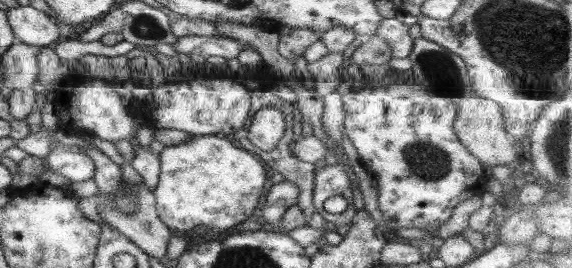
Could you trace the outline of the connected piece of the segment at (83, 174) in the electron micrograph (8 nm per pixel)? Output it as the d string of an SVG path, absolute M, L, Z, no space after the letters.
M54 149L47 155L46 168L53 169L69 179L73 185L80 181L93 179L95 172L94 162L86 155L68 152L68 150Z

